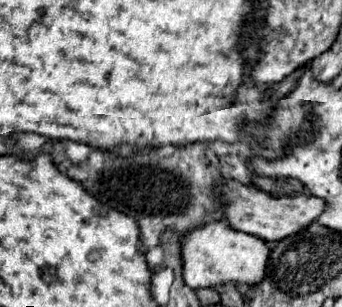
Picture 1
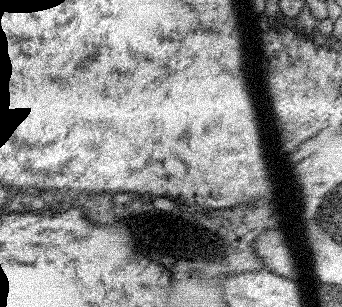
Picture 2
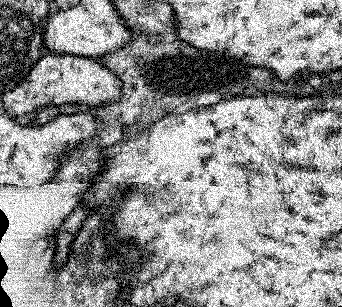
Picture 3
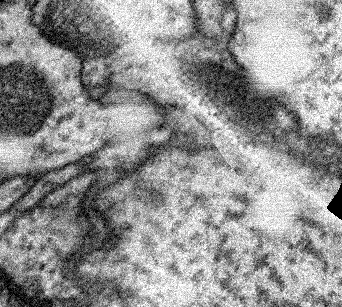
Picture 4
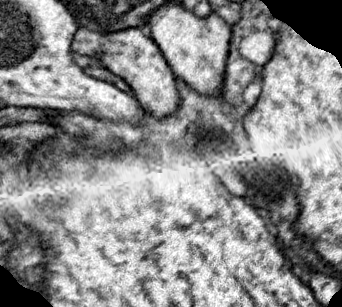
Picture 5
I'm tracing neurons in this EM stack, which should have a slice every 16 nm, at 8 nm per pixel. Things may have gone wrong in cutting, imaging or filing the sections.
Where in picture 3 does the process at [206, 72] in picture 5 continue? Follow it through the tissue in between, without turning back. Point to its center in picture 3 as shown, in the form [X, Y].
[92, 25]

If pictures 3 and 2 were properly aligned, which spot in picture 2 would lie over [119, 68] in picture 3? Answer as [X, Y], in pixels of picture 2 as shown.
[243, 256]

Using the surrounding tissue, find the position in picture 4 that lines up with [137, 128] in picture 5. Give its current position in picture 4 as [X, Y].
[165, 128]

